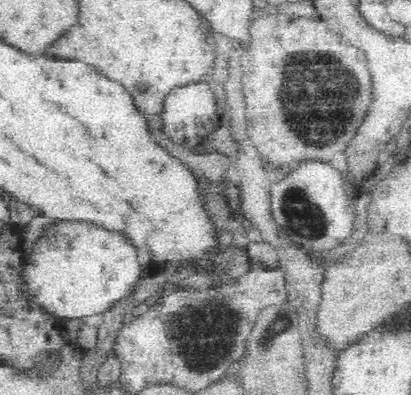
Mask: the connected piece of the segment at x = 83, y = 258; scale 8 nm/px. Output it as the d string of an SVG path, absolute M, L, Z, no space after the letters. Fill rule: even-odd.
M52 222L34 244L28 262L24 262L25 290L30 302L38 302L54 316L98 322L90 316L106 312L108 308L113 312L143 278L144 270L137 254L126 234L110 232L90 222Z

